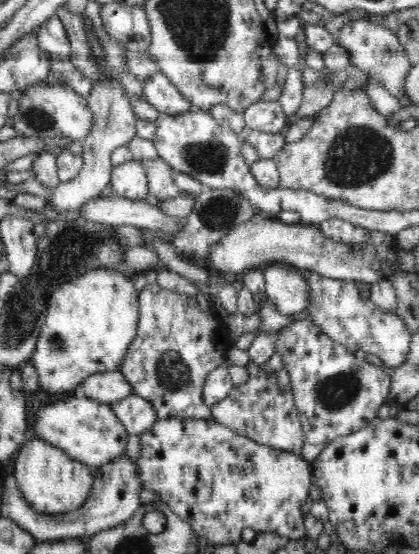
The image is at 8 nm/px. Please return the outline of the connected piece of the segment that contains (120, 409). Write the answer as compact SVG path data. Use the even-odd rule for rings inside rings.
M133 394L111 403L113 412L117 414L127 433L140 435L158 420L155 408L144 397Z

